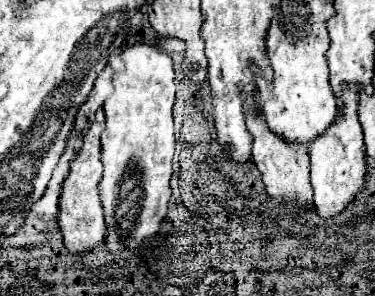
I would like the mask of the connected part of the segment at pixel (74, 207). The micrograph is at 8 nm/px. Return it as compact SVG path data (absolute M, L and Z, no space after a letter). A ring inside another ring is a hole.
M102 106L96 110L96 114L90 120L90 126L86 134L82 136L82 148L70 162L70 172L62 184L62 196L58 204L58 226L64 236L64 244L70 252L82 252L90 250L106 236L106 224L104 224L104 206L100 198L100 180L102 180L102 146L100 146L100 134L104 130L104 110Z

